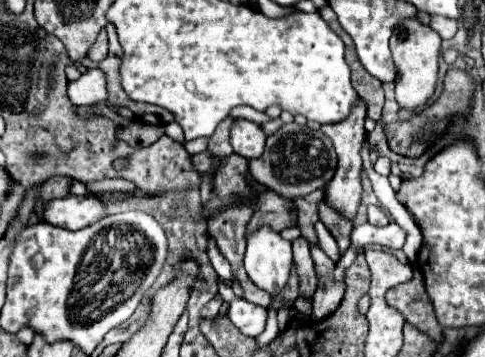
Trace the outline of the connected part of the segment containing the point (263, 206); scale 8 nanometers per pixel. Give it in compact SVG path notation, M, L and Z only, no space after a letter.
M263 191L259 197L261 199L257 199L257 209L245 229L247 235L263 225L271 227L273 231L281 231L281 229L293 225L291 217L289 217L289 205L277 193Z

